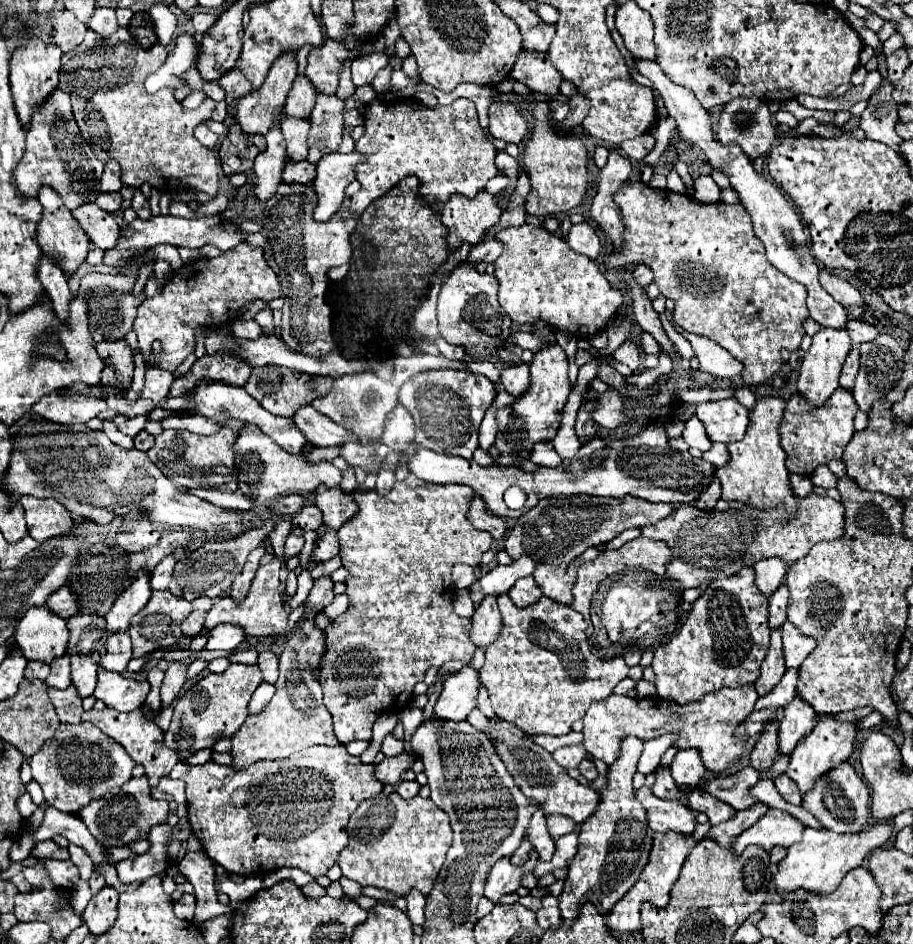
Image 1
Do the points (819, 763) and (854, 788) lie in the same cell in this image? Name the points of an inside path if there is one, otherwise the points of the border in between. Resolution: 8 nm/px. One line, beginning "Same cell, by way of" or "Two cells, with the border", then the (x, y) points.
Two cells, with the border (802, 798), (813, 789), (818, 780), (821, 780), (826, 774), (839, 767), (839, 765), (848, 762)

